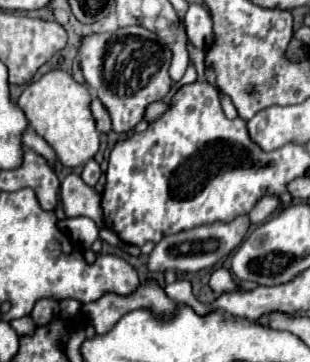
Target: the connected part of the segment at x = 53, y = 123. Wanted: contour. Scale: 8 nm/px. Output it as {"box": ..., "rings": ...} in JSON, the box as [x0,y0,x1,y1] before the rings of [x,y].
{"box":[17,70,101,168],"rings":[[[51,70],[43,78],[31,82],[23,90],[17,104],[25,112],[29,126],[39,136],[43,136],[55,150],[57,160],[69,168],[75,168],[91,160],[99,150],[101,134],[95,128],[95,118],[91,114],[91,100],[93,94],[85,84],[75,82],[65,70]]]}

